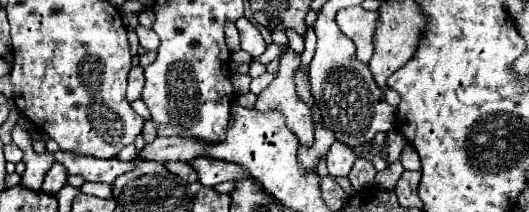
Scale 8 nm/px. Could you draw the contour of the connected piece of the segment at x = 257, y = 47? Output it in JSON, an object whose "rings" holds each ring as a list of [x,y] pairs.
{"rings":[[[239,18],[239,36],[241,36],[241,50],[249,52],[251,56],[261,56],[265,52],[267,44],[263,36],[247,18]]]}

